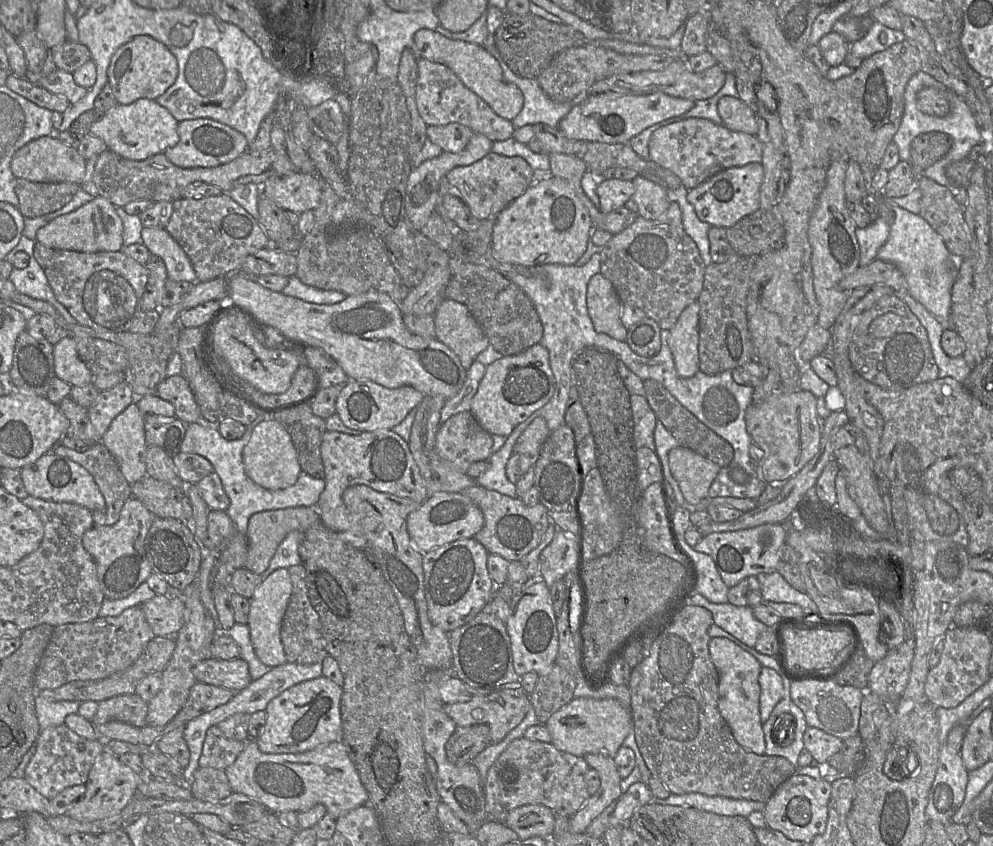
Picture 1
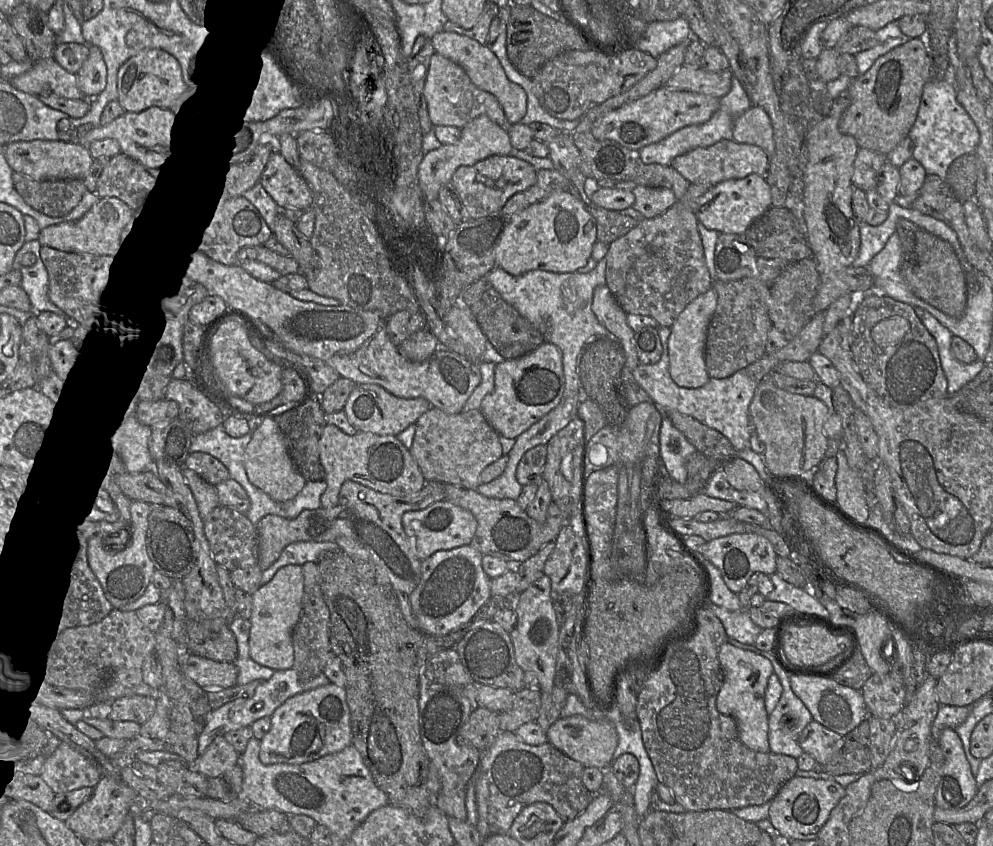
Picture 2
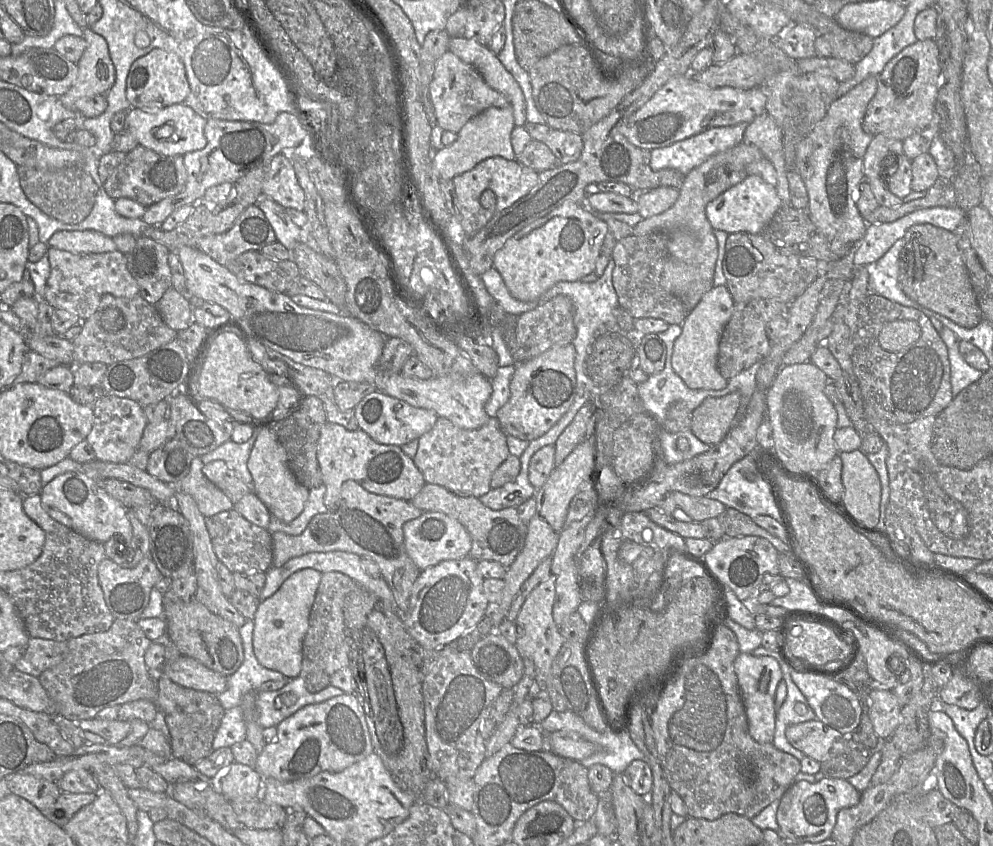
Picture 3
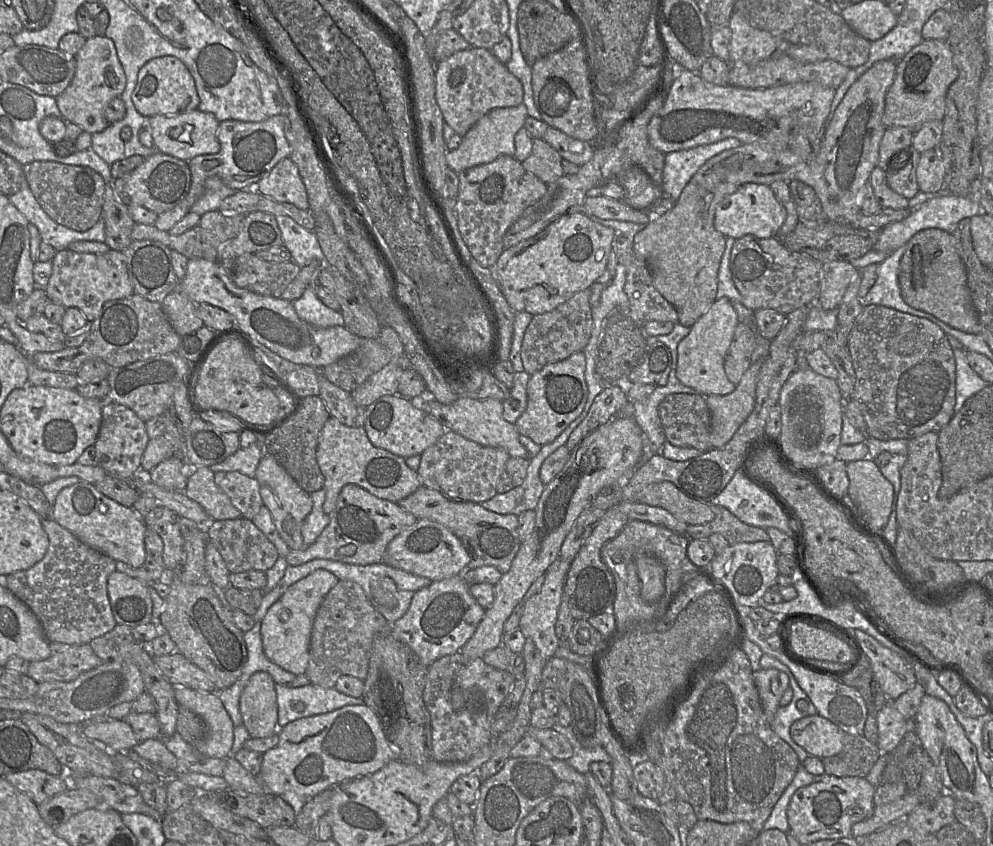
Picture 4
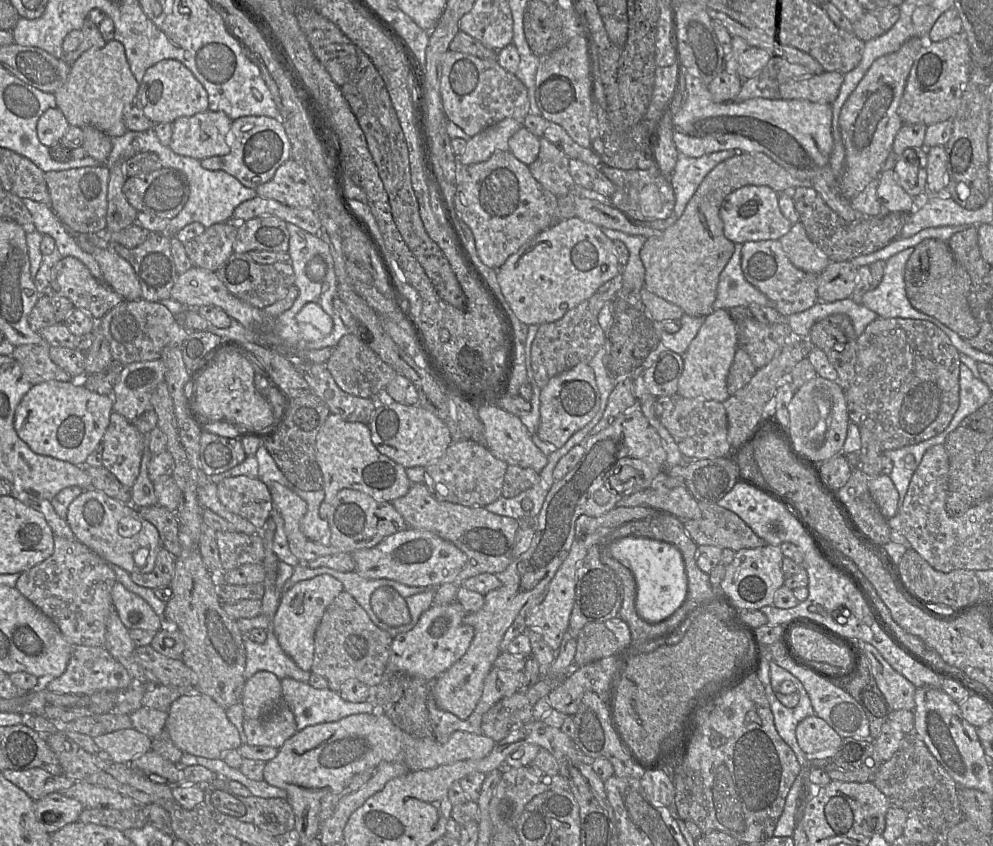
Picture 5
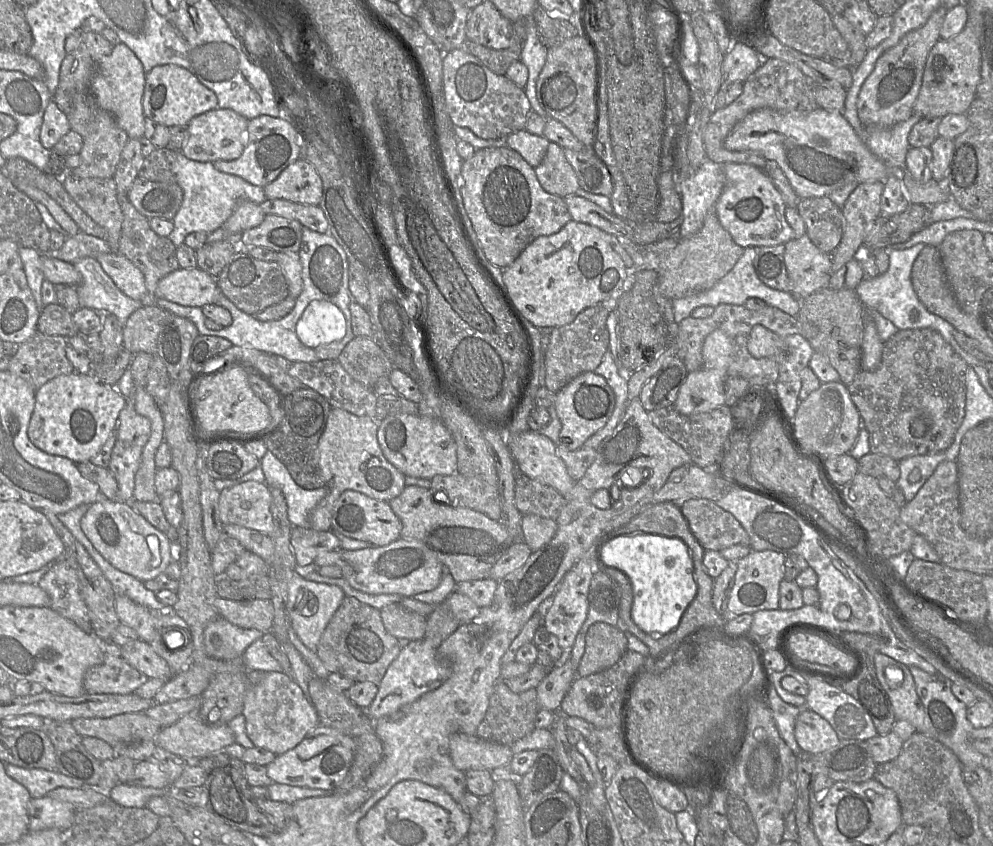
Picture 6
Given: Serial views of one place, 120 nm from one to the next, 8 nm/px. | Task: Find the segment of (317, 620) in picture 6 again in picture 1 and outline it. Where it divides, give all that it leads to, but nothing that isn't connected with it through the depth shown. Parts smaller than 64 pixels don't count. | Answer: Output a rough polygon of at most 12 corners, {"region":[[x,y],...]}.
{"region":[[278,568],[250,598],[248,625],[259,660],[287,662],[281,625],[292,593]]}

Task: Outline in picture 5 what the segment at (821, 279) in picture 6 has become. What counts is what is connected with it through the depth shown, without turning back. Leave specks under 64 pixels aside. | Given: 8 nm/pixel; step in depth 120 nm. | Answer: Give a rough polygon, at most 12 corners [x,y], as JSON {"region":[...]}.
{"region":[[801,221],[780,242],[791,263],[820,275],[831,263]]}

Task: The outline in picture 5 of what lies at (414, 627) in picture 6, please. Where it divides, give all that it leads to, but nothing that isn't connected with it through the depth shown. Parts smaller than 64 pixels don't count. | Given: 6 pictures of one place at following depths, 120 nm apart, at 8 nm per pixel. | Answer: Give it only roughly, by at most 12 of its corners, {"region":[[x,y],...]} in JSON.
{"region":[[391,586],[371,595],[377,617],[391,627],[411,620],[406,599]]}

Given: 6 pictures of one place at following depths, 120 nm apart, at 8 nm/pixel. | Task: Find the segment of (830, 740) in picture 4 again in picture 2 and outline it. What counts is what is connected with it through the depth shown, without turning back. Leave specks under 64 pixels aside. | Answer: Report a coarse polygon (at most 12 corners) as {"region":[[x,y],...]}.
{"region":[[811,721],[798,743],[817,763],[844,747],[844,736]]}

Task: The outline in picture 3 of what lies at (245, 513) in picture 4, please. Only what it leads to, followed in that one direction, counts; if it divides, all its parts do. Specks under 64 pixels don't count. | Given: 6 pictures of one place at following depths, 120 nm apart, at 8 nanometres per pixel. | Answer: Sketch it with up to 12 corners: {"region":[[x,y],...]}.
{"region":[[222,460],[202,471],[233,504],[252,492]]}

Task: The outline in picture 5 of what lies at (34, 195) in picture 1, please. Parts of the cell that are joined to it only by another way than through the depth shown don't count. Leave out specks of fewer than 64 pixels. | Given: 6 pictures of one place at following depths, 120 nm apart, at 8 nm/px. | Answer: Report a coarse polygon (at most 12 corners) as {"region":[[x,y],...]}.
{"region":[[105,165],[44,173],[67,229],[105,231]]}

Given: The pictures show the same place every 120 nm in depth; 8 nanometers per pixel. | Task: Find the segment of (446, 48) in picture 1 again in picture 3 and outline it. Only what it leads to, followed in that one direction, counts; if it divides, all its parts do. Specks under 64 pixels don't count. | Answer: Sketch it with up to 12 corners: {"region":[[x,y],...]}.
{"region":[[451,37],[449,51],[508,98],[515,126],[526,104],[513,75],[488,46]]}

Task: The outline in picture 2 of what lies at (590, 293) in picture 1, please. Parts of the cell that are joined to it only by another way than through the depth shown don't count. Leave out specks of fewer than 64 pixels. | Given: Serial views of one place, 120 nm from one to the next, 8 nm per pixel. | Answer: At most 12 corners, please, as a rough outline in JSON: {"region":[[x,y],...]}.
{"region":[[607,285],[594,289],[592,311],[620,342],[625,366],[640,364],[635,332]]}

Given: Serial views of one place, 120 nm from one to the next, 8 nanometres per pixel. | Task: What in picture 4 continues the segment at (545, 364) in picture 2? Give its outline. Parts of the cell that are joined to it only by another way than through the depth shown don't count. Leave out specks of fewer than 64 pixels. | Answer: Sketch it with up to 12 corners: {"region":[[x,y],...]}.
{"region":[[578,351],[530,375],[514,424],[546,445],[588,397]]}

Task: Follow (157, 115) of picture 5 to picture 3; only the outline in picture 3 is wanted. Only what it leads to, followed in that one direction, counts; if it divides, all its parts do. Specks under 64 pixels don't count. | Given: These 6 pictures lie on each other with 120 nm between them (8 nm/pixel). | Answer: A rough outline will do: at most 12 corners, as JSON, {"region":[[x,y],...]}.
{"region":[[174,52],[137,58],[126,79],[132,107],[184,103],[186,69]]}

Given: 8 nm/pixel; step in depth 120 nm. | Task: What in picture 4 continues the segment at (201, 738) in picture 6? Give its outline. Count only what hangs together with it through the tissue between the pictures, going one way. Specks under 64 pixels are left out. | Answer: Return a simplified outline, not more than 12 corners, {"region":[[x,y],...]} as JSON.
{"region":[[175,687],[204,722],[204,757],[229,756],[234,725],[217,692]]}

